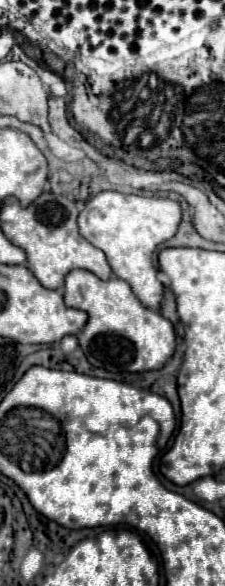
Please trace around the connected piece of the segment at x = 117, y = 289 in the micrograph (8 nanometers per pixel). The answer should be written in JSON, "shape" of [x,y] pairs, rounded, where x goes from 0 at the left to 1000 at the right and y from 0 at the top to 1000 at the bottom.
{"shape":[[[316,461],[289,474],[289,519],[307,526],[378,529],[396,536],[396,549],[342,570],[342,577],[387,614],[431,628],[467,628],[484,635],[716,631],[778,604],[769,553],[742,543],[724,543],[698,529],[644,526],[591,502],[582,488],[520,471],[449,478],[396,461]]]}

